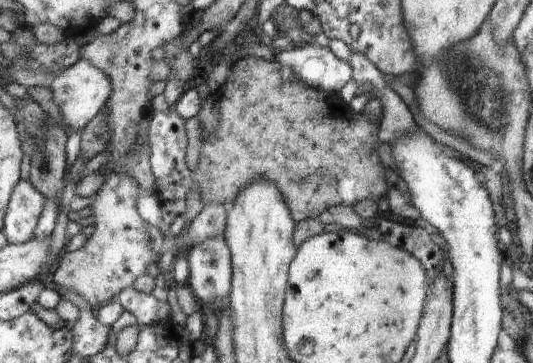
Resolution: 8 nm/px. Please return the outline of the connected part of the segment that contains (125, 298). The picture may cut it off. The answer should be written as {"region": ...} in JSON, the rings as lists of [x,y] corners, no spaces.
{"region":[[[130,287],[119,295],[118,301],[126,308],[126,311],[138,316],[141,325],[150,325],[152,322],[172,317],[169,306],[158,305],[158,299],[152,294],[138,291],[136,287]]]}

